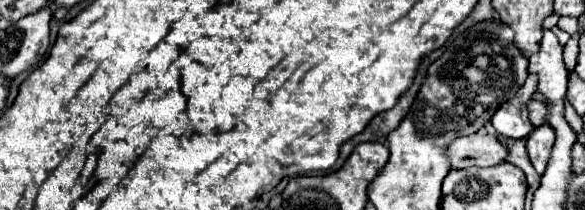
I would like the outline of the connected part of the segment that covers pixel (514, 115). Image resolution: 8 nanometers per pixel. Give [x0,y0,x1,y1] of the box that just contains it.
[491,75,537,139]

